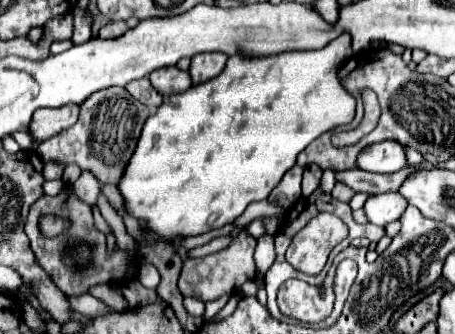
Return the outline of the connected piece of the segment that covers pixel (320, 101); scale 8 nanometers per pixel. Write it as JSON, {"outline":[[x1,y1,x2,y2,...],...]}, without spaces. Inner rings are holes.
{"outline":[[340,36,336,40,332,40,328,46,324,46,322,50,310,50,310,52,282,52,282,54,276,54,276,56,264,56,264,58,240,58,240,56,230,56,228,62,226,62,226,68,212,80,208,82,202,82,202,84,196,84,196,86,190,86,186,92,182,94,174,94,174,96,168,96,162,106,158,106,158,110,144,122,144,128,142,128,142,134,138,138,138,144,136,144,136,150,132,154,132,158,128,160,126,168,124,168,124,174,118,182,118,190,124,198,124,208,126,208,126,214,138,218,138,220,144,220,146,222,146,230,164,238,164,240,184,240,184,238,190,238,190,236,200,236,200,234,206,234,210,230,218,230,218,228,224,228,226,224,232,224,244,210,250,202,256,202,256,200,266,200,268,194,272,192,272,188,282,180,282,176,286,174,286,170,290,170,294,164,296,164,296,156,304,150,306,144,310,144,312,140,316,140,322,132,328,132,332,130,334,126,340,126,340,124,348,124,352,122,354,118,354,108,356,108,356,102,354,98,340,86,338,82,338,66,350,58,352,50,350,50,350,36]]}

